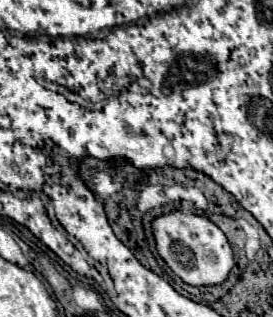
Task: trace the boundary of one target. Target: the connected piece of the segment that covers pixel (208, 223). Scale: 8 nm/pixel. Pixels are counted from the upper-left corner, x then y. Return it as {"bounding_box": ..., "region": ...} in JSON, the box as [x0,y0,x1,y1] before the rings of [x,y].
{"bounding_box":[151,211,235,285],"region":[[[171,211],[155,217],[151,229],[161,259],[177,277],[181,277],[189,285],[219,285],[235,265],[233,249],[225,233],[207,215]]]}

